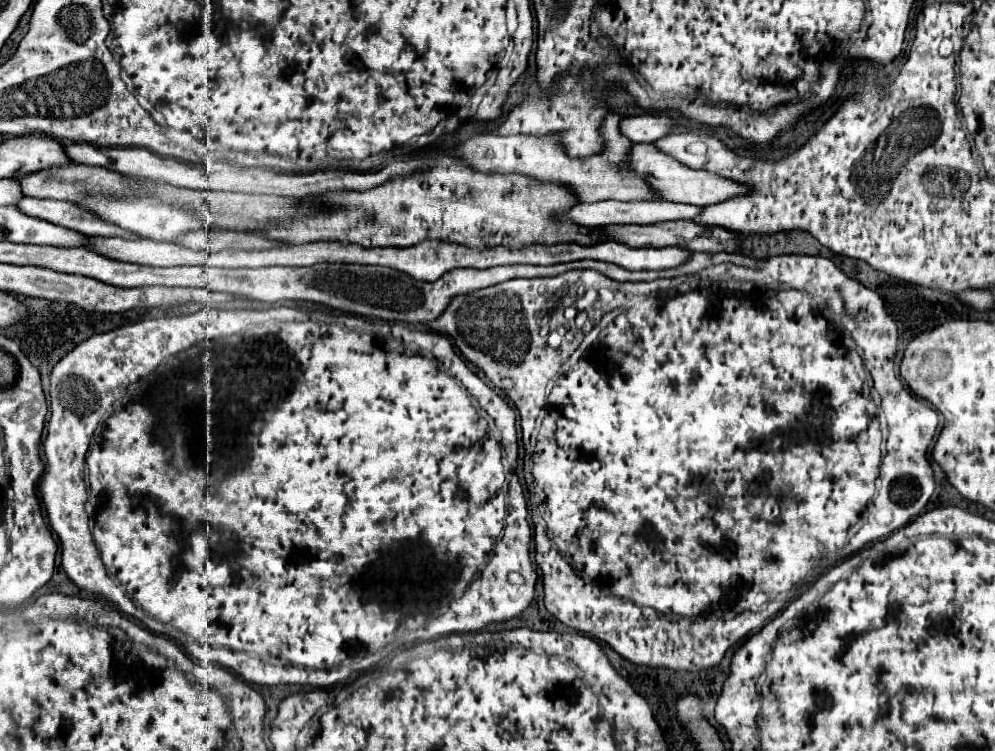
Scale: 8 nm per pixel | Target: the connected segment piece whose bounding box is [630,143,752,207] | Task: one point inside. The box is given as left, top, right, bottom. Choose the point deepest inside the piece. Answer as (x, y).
(675, 182)

